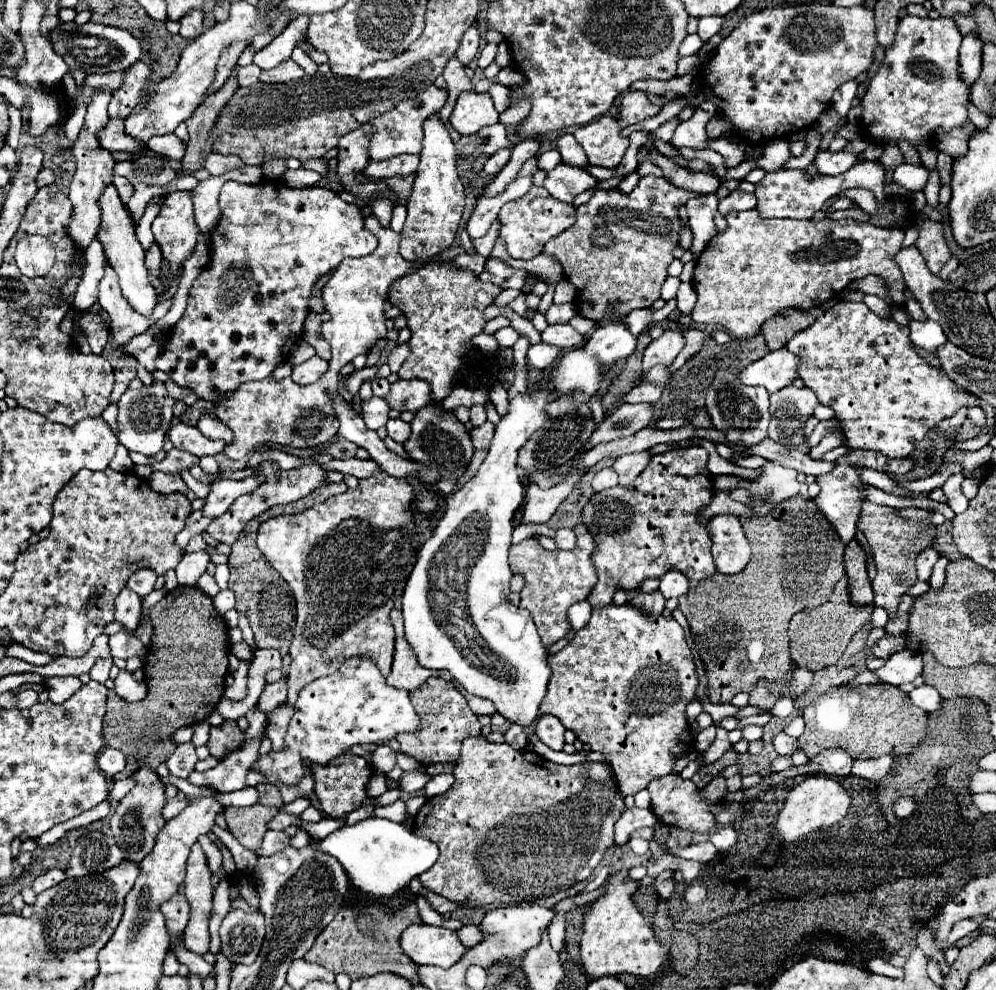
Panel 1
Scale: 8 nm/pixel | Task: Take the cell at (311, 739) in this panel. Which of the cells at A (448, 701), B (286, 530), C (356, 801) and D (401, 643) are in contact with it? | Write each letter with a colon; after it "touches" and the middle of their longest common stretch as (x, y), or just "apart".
A: touches (418, 716)
B: touches (340, 667)
C: touches (330, 761)
D: touches (396, 688)

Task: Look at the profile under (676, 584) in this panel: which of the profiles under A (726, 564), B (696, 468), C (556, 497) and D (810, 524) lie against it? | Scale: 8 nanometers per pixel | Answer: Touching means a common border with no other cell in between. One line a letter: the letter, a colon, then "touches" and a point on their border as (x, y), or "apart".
A: apart
B: touches (676, 570)
C: apart
D: touches (688, 590)

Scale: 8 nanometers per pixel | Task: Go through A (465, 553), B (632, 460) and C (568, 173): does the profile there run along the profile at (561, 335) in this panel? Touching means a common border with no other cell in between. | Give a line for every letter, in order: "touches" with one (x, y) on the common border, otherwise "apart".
A: touches (576, 345)
B: apart
C: apart

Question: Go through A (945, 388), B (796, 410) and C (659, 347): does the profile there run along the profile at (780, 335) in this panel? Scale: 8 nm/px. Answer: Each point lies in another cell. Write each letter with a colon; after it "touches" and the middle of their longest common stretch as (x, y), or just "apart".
A: touches (798, 331)
B: apart
C: apart

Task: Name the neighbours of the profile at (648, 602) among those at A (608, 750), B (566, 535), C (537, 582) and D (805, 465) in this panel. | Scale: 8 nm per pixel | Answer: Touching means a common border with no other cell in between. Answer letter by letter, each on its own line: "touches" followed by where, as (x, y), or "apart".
A: touches (644, 612)
B: apart
C: apart
D: apart

